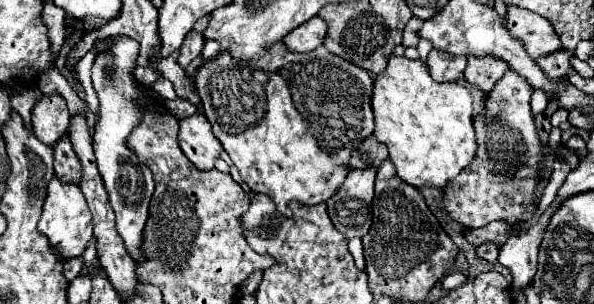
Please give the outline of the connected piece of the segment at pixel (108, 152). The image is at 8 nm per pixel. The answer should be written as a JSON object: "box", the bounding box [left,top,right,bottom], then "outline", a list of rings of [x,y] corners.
{"box":[92,36,154,264],"outline":[[[116,36],[114,44],[106,52],[100,52],[96,56],[94,66],[92,66],[92,82],[94,82],[94,90],[100,98],[100,120],[98,120],[96,132],[94,132],[94,154],[96,154],[96,162],[98,162],[98,172],[104,180],[104,188],[108,192],[108,202],[116,214],[116,230],[118,230],[120,238],[124,240],[124,248],[128,250],[128,254],[132,256],[132,260],[136,264],[142,264],[146,260],[146,256],[142,252],[142,242],[144,242],[142,232],[144,232],[144,224],[148,220],[148,204],[150,204],[150,198],[154,192],[154,180],[152,180],[150,168],[142,166],[140,160],[136,158],[136,154],[132,154],[132,150],[126,146],[128,134],[136,128],[136,124],[140,124],[140,118],[142,118],[142,108],[140,108],[138,100],[140,100],[140,96],[142,98],[148,96],[148,88],[136,84],[136,80],[132,76],[138,52],[140,52],[140,44],[136,40],[126,38],[126,36]]]}

